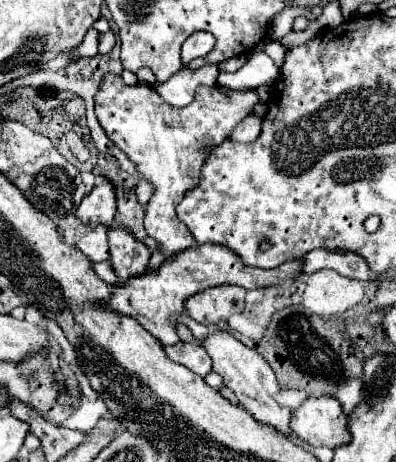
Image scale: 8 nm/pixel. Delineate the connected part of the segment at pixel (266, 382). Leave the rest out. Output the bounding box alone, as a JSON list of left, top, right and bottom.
[201,330,303,446]

